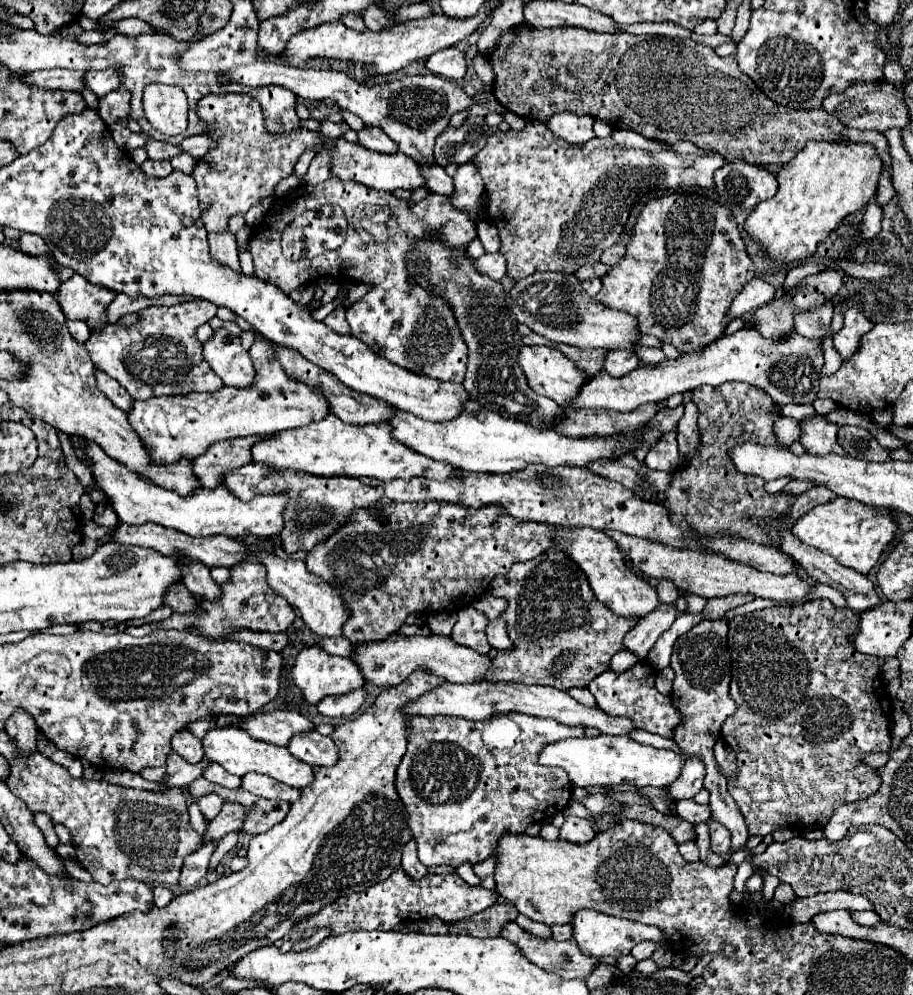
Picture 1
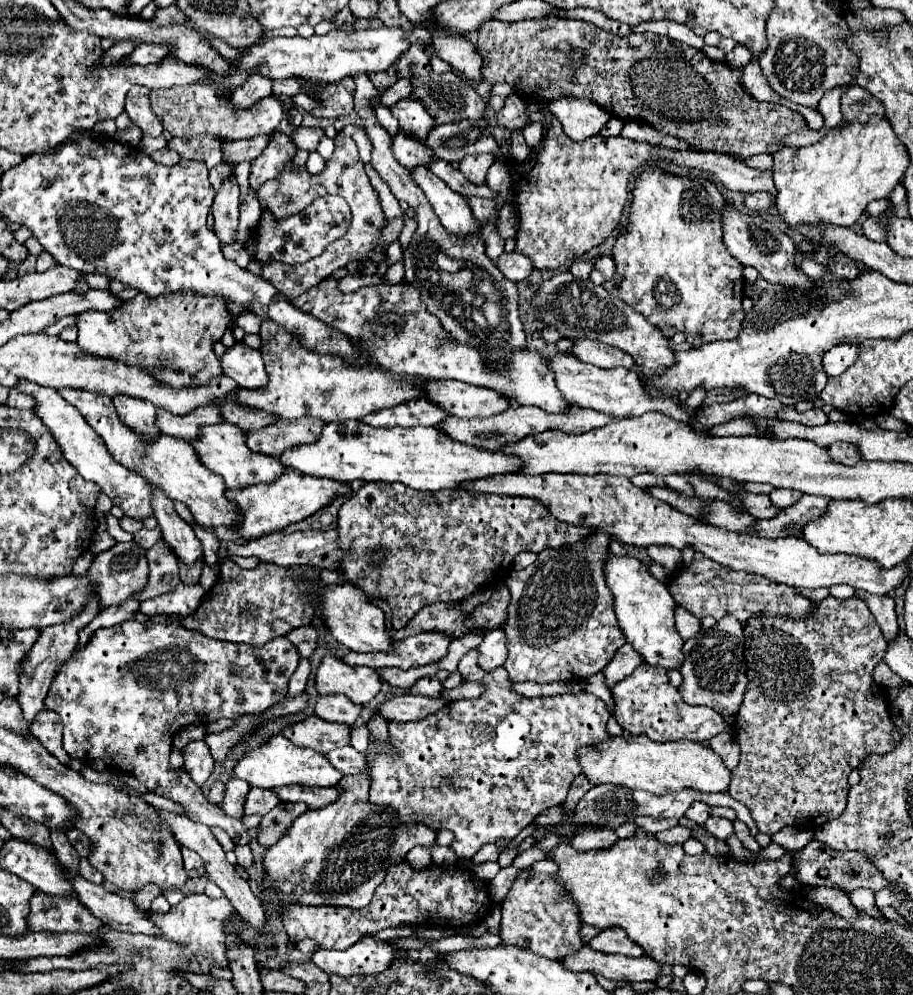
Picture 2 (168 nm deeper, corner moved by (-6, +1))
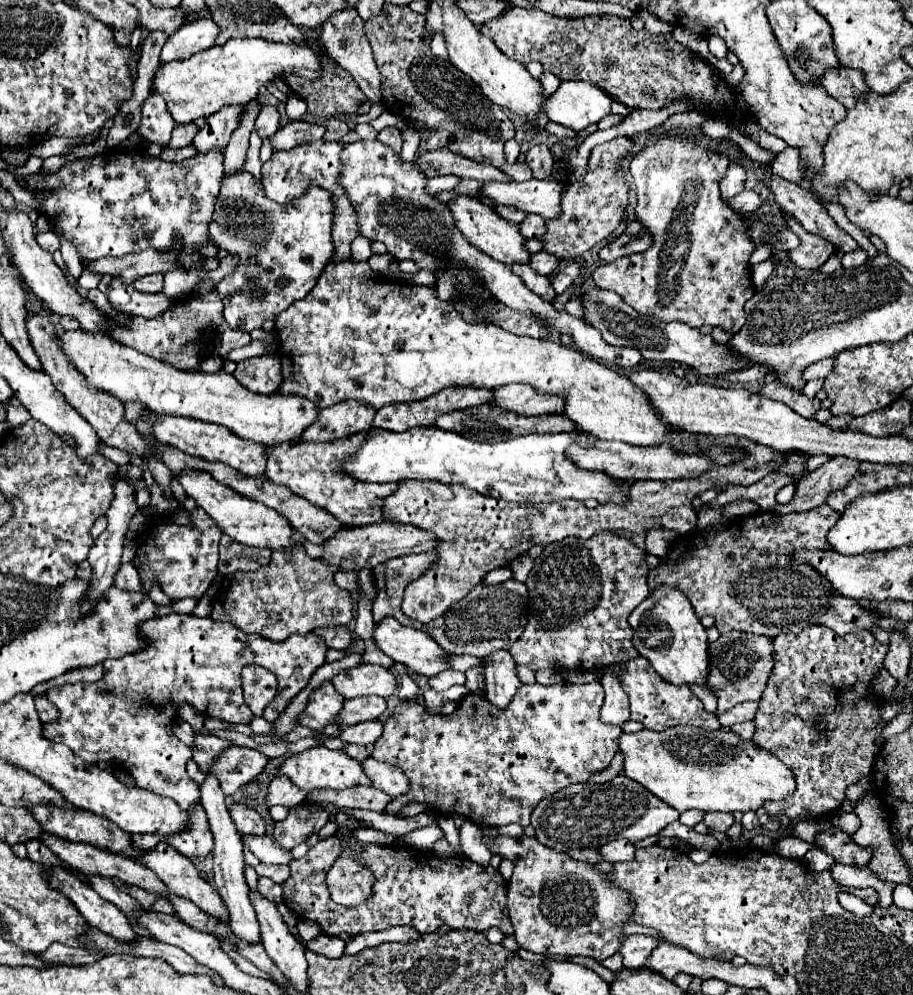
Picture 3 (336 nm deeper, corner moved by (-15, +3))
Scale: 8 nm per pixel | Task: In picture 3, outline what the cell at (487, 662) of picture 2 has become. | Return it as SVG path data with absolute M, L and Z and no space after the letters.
M495 651L485 659L485 689L487 699L497 707L505 709L515 691L521 687L521 681L515 673L515 661L511 659L509 651Z

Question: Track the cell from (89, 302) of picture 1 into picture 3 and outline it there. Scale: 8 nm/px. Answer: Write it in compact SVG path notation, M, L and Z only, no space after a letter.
M155 273L155 275L145 275L141 279L137 279L133 283L133 287L137 291L143 291L143 293L159 293L163 289L163 273Z

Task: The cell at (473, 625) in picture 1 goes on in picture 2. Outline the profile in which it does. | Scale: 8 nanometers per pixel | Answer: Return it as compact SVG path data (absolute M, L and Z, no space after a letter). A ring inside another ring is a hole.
M470 649L458 663L460 675L466 682L486 685L484 695L478 699L460 699L446 709L422 719L408 723L388 723L390 741L396 747L396 755L374 755L370 759L372 787L370 801L378 805L392 805L398 811L400 821L426 823L430 829L452 831L454 841L448 845L458 859L472 859L484 845L496 843L498 839L514 839L526 825L530 825L542 811L562 805L566 801L572 781L582 773L576 763L576 751L582 745L600 743L608 739L606 721L610 713L604 703L592 693L578 695L554 695L554 697L522 697L512 691L510 685L500 680L508 672L501 666L486 673L478 667L478 649ZM506 717L514 717L508 723L508 739L504 745L494 747L496 725Z

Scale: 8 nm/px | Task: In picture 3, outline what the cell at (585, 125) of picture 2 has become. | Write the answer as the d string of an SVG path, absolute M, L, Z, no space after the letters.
M563 81L555 95L547 99L545 113L551 121L573 131L583 131L609 115L611 97L585 81Z

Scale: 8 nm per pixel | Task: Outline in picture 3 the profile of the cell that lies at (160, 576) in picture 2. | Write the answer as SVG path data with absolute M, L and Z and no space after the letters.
M123 563L119 571L115 573L115 585L119 589L129 589L129 591L141 591L139 587L139 575L133 563Z

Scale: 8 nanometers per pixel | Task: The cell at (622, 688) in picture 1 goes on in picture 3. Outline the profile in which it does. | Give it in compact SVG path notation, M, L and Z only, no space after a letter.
M641 655L627 663L621 663L619 681L631 701L631 719L643 723L647 729L663 731L675 725L695 725L695 727L705 727L709 731L719 729L717 715L707 713L703 703L693 695L689 687L675 687L671 683L665 683L651 667L651 663L647 663L647 659L643 659Z

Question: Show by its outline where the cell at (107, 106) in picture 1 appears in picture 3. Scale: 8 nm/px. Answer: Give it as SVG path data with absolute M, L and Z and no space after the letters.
M151 93L149 99L143 103L141 125L137 129L139 135L149 143L167 147L173 127L175 127L175 121L171 119L171 113L167 111L167 105L163 103L161 95Z

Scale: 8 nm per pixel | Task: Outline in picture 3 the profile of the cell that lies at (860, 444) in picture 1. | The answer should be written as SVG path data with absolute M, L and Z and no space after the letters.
M833 457L829 463L821 465L809 477L797 483L795 497L789 505L777 505L775 509L779 513L797 513L797 511L809 511L823 503L827 503L829 493L843 489L856 474L859 467L857 459L849 457Z

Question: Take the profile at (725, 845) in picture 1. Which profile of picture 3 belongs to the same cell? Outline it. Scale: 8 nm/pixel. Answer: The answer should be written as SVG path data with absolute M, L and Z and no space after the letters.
M707 813L705 817L703 817L703 823L707 825L707 829L709 831L727 831L727 827L731 827L731 823L733 823L733 815L711 815L711 813Z

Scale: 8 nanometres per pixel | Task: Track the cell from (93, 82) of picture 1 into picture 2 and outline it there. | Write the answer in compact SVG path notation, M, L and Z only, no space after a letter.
M138 45L130 55L124 57L124 63L128 65L150 65L156 61L162 61L166 55L170 55L168 45Z

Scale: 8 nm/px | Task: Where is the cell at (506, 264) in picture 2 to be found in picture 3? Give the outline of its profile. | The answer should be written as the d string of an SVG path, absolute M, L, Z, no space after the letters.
M541 251L541 253L535 253L533 257L531 257L531 267L537 271L537 273L541 273L541 275L551 275L557 267L559 267L559 263L561 263L561 259L557 259L555 255L549 255L549 253L545 253L545 251Z

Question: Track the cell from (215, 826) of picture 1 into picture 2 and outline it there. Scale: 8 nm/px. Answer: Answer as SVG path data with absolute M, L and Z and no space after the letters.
M250 787L250 793L248 793L246 805L244 805L244 815L260 815L260 817L264 817L278 803L280 803L280 799L270 789Z

